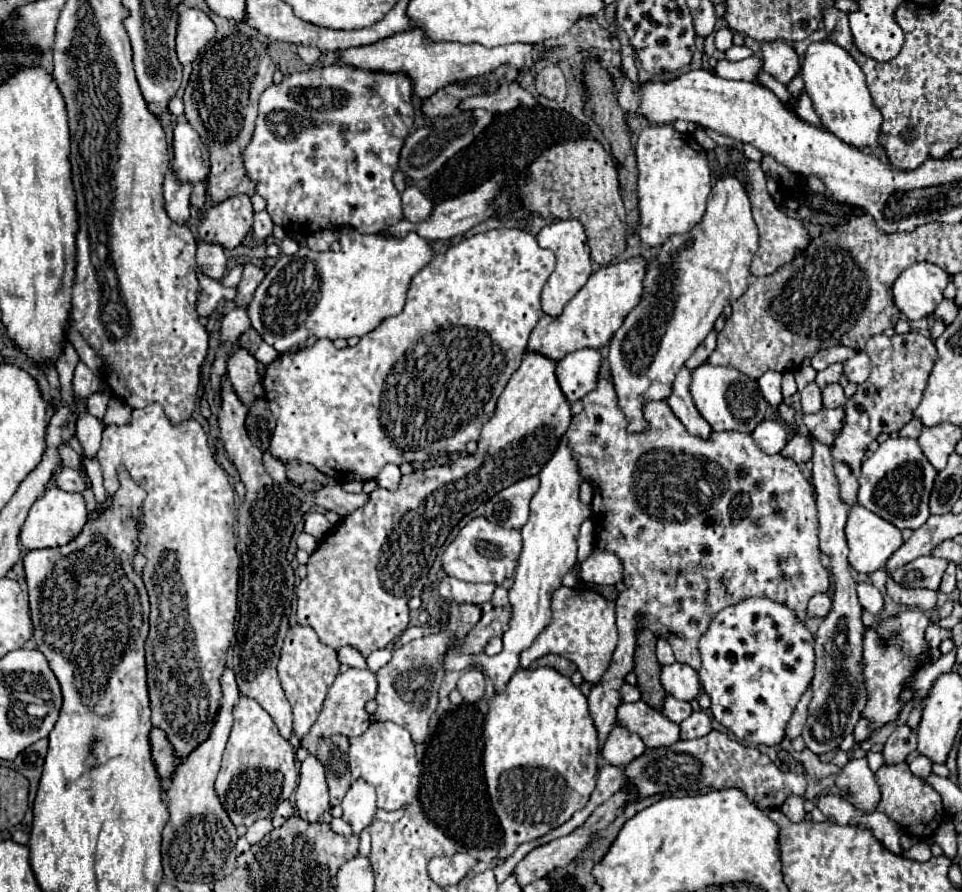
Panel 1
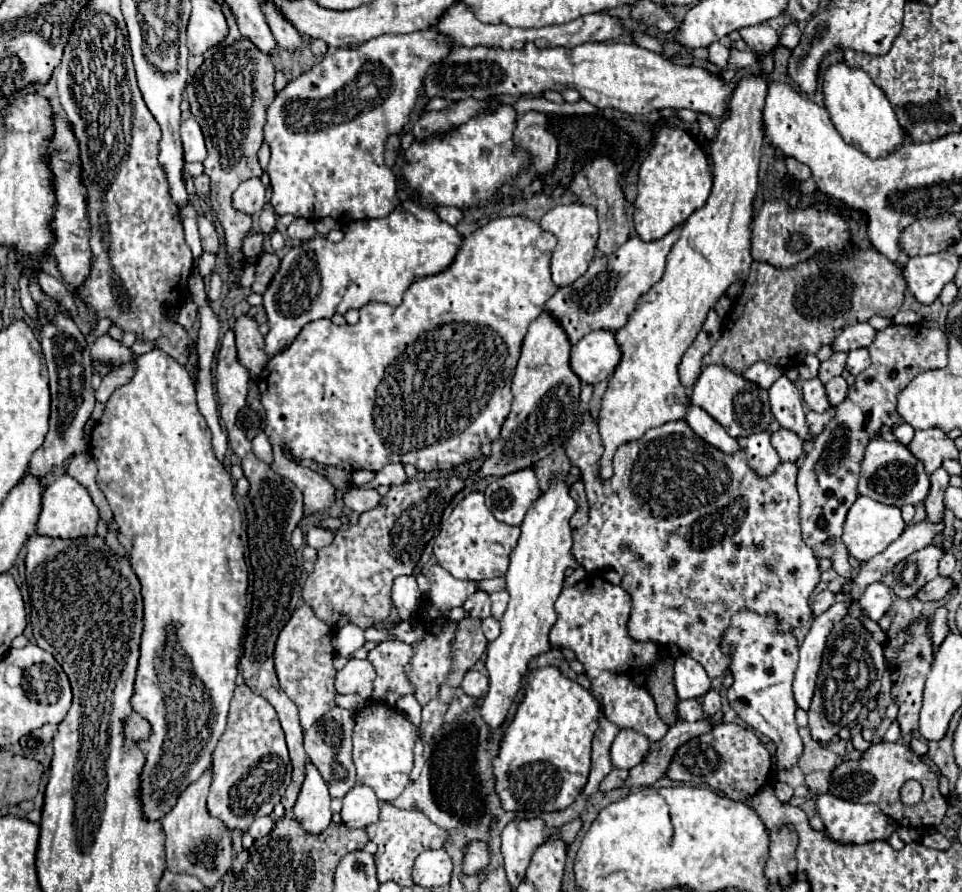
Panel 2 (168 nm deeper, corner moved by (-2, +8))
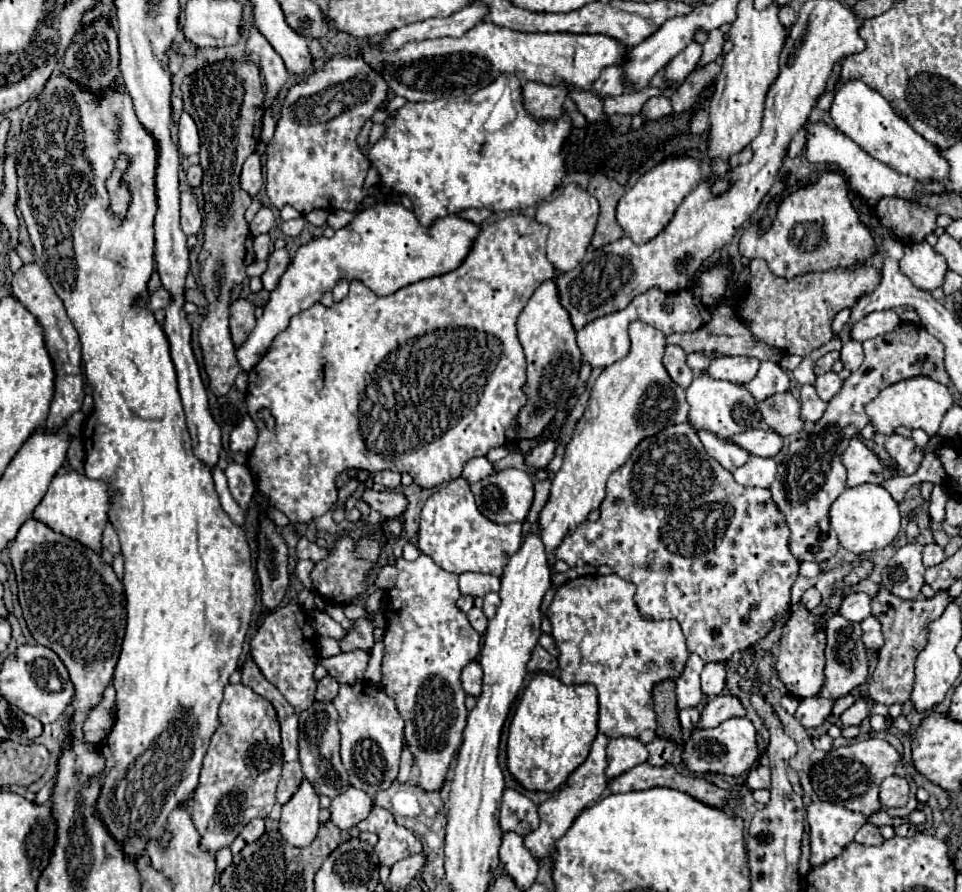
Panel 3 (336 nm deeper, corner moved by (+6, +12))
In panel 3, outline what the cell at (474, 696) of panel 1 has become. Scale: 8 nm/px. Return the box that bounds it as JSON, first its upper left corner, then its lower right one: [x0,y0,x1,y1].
[461,661,483,697]

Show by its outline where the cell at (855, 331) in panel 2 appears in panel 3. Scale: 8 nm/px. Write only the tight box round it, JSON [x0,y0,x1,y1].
[851,309,899,341]

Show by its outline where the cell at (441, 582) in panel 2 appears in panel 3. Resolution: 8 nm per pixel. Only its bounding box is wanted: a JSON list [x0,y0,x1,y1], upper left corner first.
[375,555,481,791]

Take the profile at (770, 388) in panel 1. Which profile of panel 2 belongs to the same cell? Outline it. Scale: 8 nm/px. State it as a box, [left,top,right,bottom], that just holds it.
[743,361,783,389]

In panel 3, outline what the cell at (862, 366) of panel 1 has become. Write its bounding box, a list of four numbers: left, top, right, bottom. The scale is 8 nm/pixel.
[841,339,863,371]

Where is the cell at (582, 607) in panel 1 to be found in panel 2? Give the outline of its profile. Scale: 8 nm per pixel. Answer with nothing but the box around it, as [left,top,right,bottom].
[549,575,669,741]

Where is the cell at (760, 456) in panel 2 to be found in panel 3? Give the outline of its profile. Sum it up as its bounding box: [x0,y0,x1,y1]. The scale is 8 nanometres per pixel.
[733,455,777,487]

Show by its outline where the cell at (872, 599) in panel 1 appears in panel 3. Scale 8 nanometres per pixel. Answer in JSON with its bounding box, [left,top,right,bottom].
[839,593,871,621]

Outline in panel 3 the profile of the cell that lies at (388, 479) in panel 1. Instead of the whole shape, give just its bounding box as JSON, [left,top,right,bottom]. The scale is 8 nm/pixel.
[373,471,401,489]

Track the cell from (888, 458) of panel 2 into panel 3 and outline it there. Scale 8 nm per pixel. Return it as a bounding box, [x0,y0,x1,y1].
[841,437,895,487]

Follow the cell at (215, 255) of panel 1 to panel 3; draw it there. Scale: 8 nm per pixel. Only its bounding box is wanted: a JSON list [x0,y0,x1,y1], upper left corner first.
[181,191,201,235]

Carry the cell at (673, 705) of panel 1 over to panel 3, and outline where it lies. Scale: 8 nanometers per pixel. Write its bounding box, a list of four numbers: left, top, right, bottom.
[679,709,701,731]

